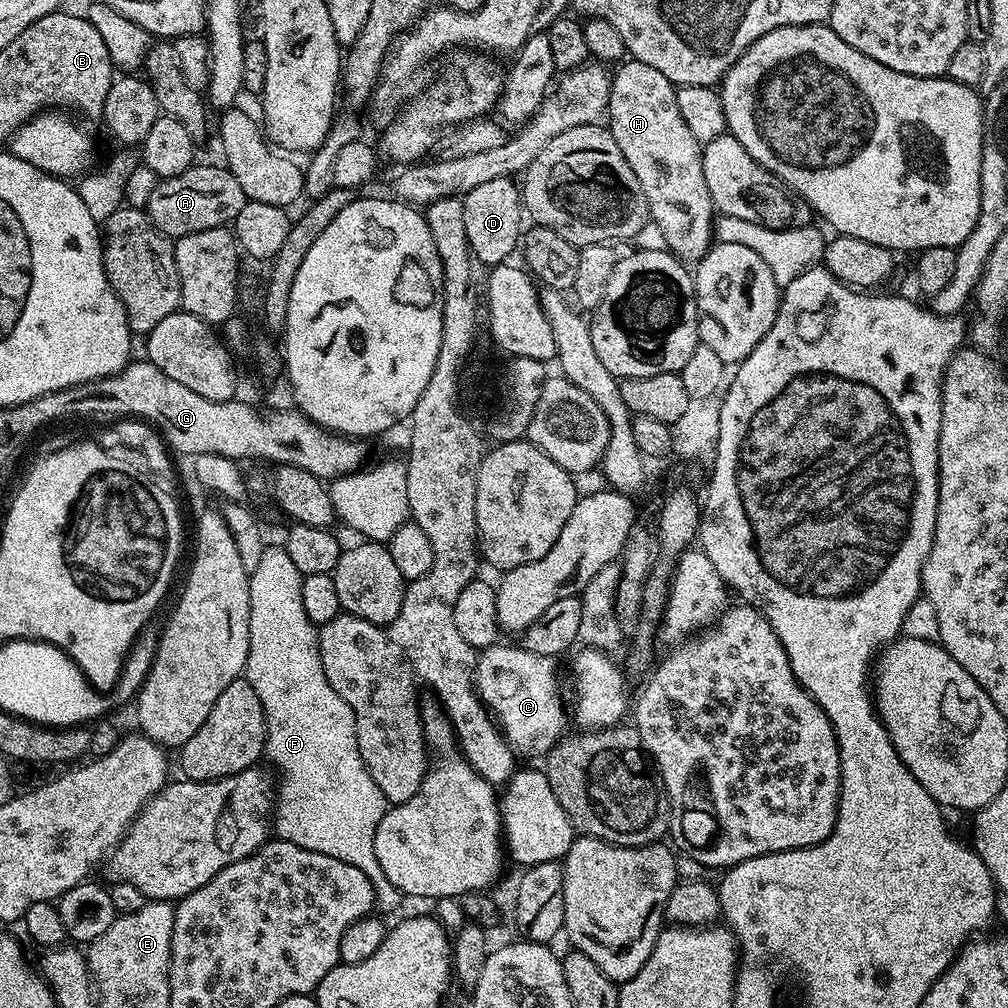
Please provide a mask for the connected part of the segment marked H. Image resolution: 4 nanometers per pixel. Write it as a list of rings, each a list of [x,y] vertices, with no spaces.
[[[631,58],[625,59],[615,71],[611,73],[606,127],[614,142],[618,142],[618,150],[622,150],[626,162],[630,162],[630,170],[634,170],[638,182],[642,182],[648,215],[651,223],[662,230],[667,249],[687,263],[698,262],[714,243],[714,209],[710,190],[706,188],[706,177],[702,174],[702,145],[694,134],[690,134],[678,110],[677,85],[670,83],[666,74],[658,74],[654,66]]]

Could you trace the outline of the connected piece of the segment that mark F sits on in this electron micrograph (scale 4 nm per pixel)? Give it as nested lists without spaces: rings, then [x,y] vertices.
[[[282,546],[265,547],[262,562],[258,562],[258,570],[251,572],[248,577],[250,650],[248,651],[248,661],[244,667],[243,675],[250,682],[250,686],[254,686],[254,690],[262,702],[262,710],[264,711],[264,756],[280,771],[280,784],[278,780],[274,788],[274,832],[279,839],[294,842],[294,846],[302,846],[306,850],[314,850],[318,854],[330,854],[330,858],[338,858],[342,862],[350,862],[350,866],[358,866],[358,870],[362,870],[362,874],[366,874],[366,878],[370,878],[372,888],[376,891],[375,907],[381,908],[381,910],[379,909],[381,913],[392,912],[399,906],[400,900],[402,901],[402,894],[393,886],[390,878],[386,878],[386,874],[382,874],[382,866],[378,866],[378,858],[374,854],[374,846],[372,845],[372,839],[378,830],[378,822],[382,822],[382,818],[388,812],[390,805],[388,799],[382,794],[382,790],[378,790],[374,778],[370,778],[370,770],[366,770],[366,762],[362,762],[362,754],[358,750],[358,742],[356,741],[354,710],[350,710],[350,706],[346,706],[346,702],[342,702],[342,698],[338,698],[334,686],[330,686],[330,682],[326,682],[326,674],[322,670],[322,658],[320,657],[318,628],[317,625],[310,622],[310,618],[306,618],[306,609],[302,606],[303,581],[304,577],[301,576],[298,566],[294,566],[294,562],[290,562],[290,554],[286,554],[286,550]]]

